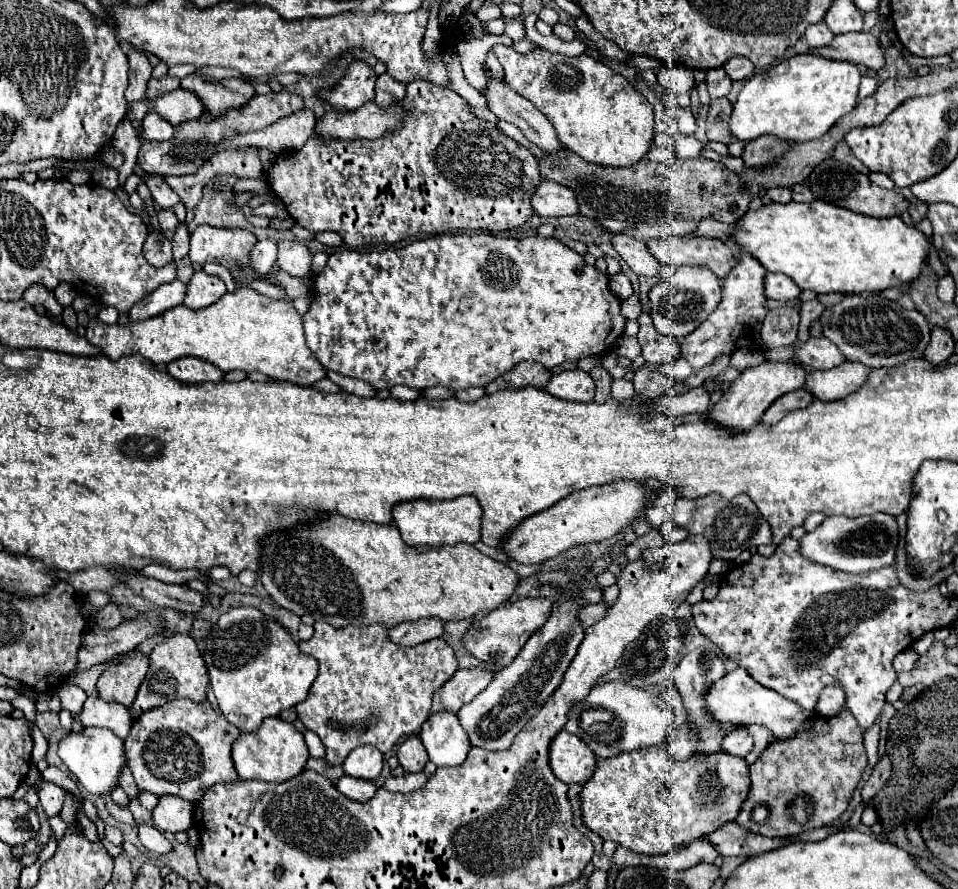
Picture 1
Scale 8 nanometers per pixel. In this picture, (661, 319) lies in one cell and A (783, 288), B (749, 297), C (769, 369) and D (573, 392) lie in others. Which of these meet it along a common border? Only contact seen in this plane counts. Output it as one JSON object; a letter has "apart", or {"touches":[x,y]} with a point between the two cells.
{"A":"apart","B":{"touches":[709,314]},"C":"apart","D":"apart"}

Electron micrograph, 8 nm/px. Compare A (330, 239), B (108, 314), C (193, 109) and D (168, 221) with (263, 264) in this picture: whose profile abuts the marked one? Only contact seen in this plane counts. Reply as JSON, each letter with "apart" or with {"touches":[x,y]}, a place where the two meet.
{"A":"apart","B":"apart","C":"apart","D":"apart"}

